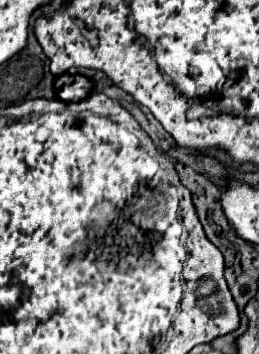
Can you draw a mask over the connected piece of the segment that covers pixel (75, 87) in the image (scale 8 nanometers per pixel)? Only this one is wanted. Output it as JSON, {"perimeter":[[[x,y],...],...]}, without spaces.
{"perimeter":[[[61,75],[55,79],[57,97],[63,101],[81,101],[93,91],[93,83],[83,75]]]}

